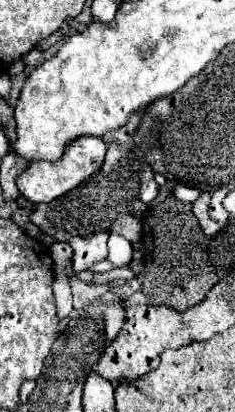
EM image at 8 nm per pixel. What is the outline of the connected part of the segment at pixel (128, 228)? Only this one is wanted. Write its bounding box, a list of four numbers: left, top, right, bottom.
[108,213,142,243]

